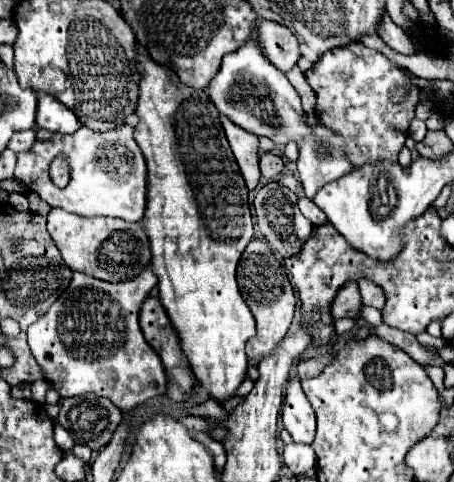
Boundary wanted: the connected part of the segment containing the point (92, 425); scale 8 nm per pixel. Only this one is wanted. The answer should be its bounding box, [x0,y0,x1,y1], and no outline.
[56,395,122,451]

